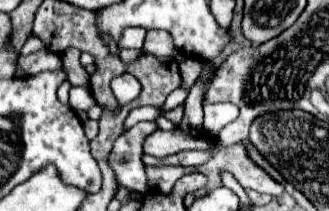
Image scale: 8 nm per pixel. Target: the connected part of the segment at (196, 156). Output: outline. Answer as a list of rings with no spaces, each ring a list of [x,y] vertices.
[[[207,149],[207,151],[181,151],[169,157],[151,157],[151,155],[143,155],[143,163],[145,165],[201,165],[205,163],[209,157],[213,157],[215,151]]]

